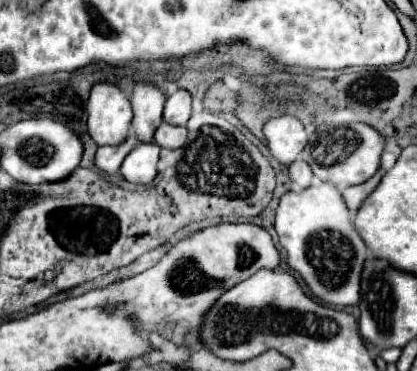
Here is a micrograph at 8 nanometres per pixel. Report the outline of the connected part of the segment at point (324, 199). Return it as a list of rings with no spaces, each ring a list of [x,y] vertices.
[[[311,185],[301,193],[285,193],[277,207],[275,229],[287,251],[289,267],[301,273],[315,297],[331,305],[355,305],[359,301],[359,277],[367,247],[355,231],[351,211],[335,185]]]

